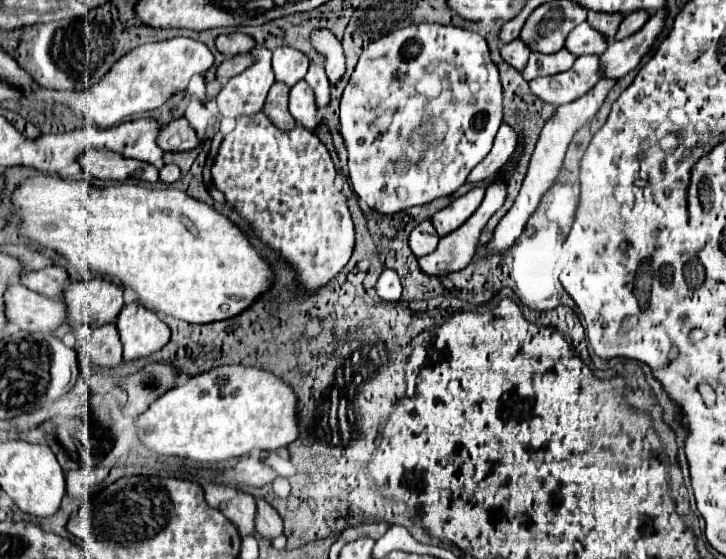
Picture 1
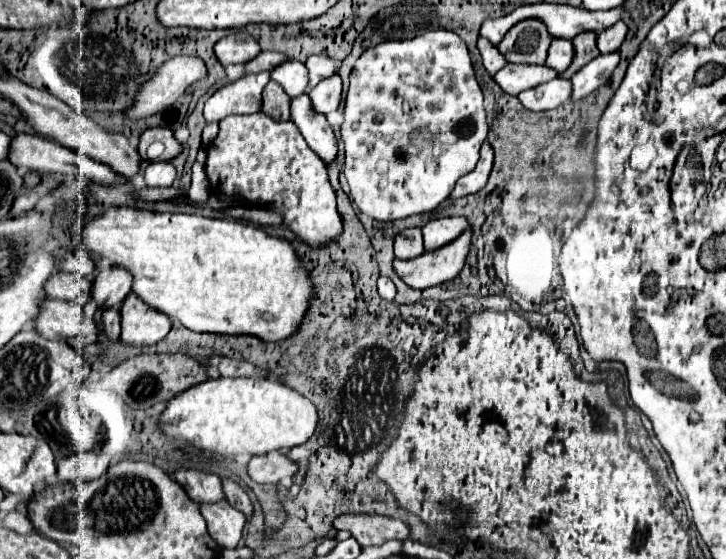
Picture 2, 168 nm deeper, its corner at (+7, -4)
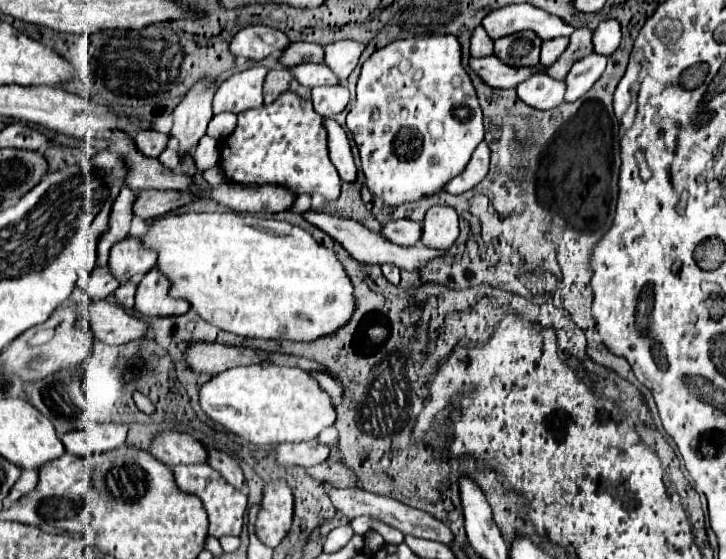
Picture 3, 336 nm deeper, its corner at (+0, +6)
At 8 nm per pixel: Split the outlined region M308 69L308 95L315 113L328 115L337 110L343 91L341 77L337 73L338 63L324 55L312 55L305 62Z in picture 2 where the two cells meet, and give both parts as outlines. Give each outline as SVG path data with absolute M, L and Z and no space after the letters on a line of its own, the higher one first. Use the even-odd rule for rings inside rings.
M312 55L305 62L308 69L308 90L314 89L324 77L337 73L338 63L324 55Z
M338 73L331 74L307 91L315 113L328 115L337 110L343 91L340 78Z

